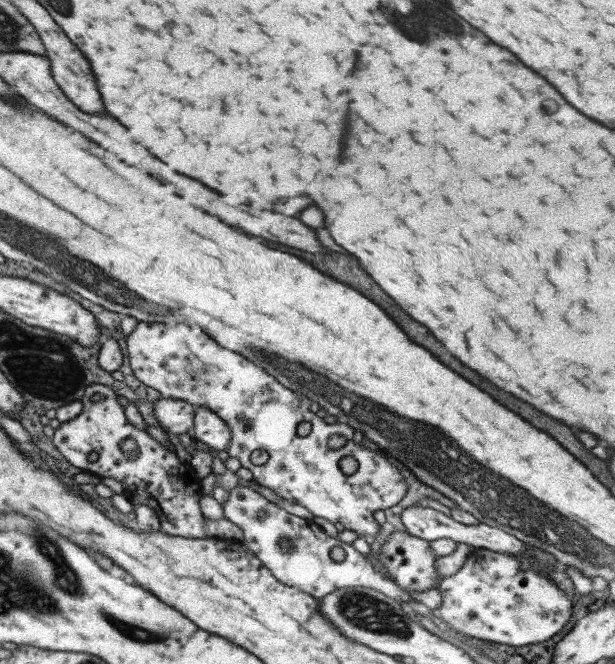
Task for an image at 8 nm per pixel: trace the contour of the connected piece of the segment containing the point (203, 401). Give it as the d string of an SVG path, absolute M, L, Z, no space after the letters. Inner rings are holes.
M137 322L133 332L127 336L127 354L133 376L151 390L157 390L163 400L181 400L191 406L209 408L217 414L231 430L231 442L225 450L229 458L237 458L243 468L251 470L253 482L273 490L279 498L295 502L307 508L313 516L325 518L331 524L339 522L347 530L355 530L359 538L363 534L375 536L379 526L373 520L375 510L395 506L405 496L405 480L391 466L381 450L373 454L351 440L353 430L347 424L325 424L309 412L309 398L287 390L269 372L251 364L237 352L225 350L223 346L209 340L201 330L193 330L185 324L147 324ZM309 422L309 434L297 436L297 424ZM339 434L347 442L339 450L327 448L327 438ZM253 450L269 452L269 460L261 466L249 462ZM343 456L357 460L359 468L355 474L341 474L337 462Z

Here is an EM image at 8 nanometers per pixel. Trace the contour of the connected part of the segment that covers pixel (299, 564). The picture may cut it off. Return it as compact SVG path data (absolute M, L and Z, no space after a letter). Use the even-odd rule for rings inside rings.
M241 486L227 490L227 500L221 504L221 508L223 508L225 520L229 520L231 524L241 528L241 534L243 534L241 542L285 586L299 588L299 592L305 592L305 594L309 594L309 596L313 596L317 600L327 596L327 594L331 594L331 592L335 592L335 590L339 590L339 588L363 586L363 588L371 588L371 590L391 598L397 604L401 604L401 602L407 602L409 606L413 604L409 594L405 594L395 582L383 578L371 566L369 558L365 558L359 552L355 552L351 548L351 544L343 544L337 538L329 538L317 524L313 524L313 520L303 520L303 518L297 518L293 514L287 514L277 504L267 502L255 490L241 488ZM281 538L289 538L289 544L291 544L289 550L285 550L281 546ZM333 546L343 548L345 556L343 556L341 562L333 562L331 560L329 552L331 552Z

